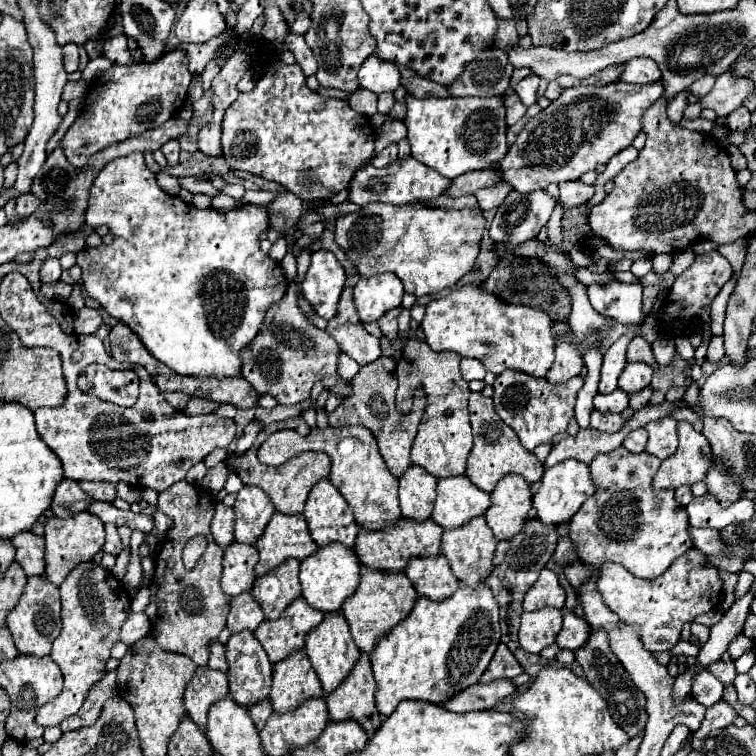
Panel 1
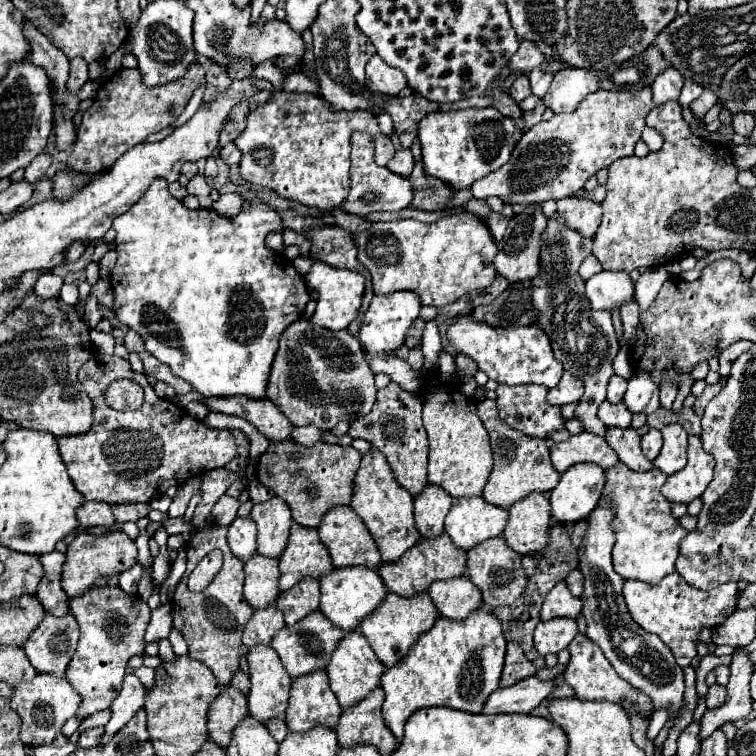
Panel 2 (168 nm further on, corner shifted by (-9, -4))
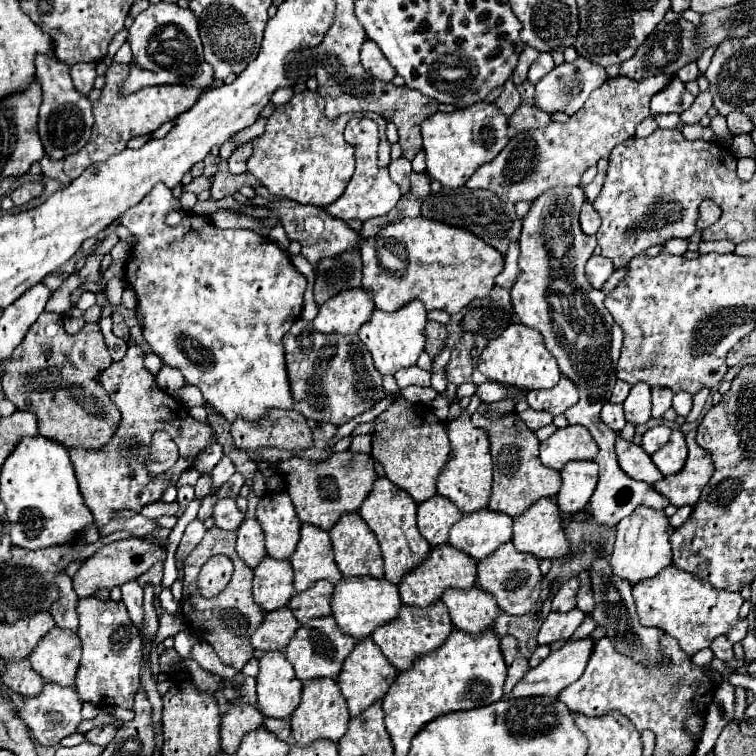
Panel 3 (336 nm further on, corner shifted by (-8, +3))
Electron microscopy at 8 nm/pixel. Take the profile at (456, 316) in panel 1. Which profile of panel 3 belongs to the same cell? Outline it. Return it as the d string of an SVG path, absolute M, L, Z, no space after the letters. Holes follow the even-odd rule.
M519 323L509 325L499 335L499 339L493 339L487 343L487 347L483 349L483 353L477 361L477 369L489 381L519 387L523 391L549 389L549 387L555 387L555 383L561 379L561 371L555 363L555 357L545 349L543 335L539 335L539 331L533 331L533 329L519 325Z

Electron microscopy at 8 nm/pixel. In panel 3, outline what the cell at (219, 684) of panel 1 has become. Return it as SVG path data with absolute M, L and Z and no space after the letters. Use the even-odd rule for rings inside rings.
M235 703L227 709L221 721L221 749L227 755L235 755L243 735L263 725L263 713L249 703Z

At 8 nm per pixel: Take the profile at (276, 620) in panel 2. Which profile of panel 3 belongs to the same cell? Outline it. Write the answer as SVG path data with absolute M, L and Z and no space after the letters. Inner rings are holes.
M289 607L265 613L263 625L253 633L251 643L261 651L283 651L291 641L291 635L299 629L299 621Z

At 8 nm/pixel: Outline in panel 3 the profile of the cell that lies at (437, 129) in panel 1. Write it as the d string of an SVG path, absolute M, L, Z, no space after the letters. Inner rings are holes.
M475 103L453 113L435 113L421 123L427 173L443 187L461 187L485 163L493 161L507 145L507 119L493 103Z

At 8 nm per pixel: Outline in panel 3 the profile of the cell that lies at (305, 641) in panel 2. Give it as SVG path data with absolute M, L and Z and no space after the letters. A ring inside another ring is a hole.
M319 617L319 619L311 619L309 623L297 629L297 633L293 635L291 643L285 649L285 657L293 663L297 679L301 681L311 681L321 677L337 679L353 647L355 647L355 639L351 639L349 635L343 635L343 631L339 631L333 617Z

